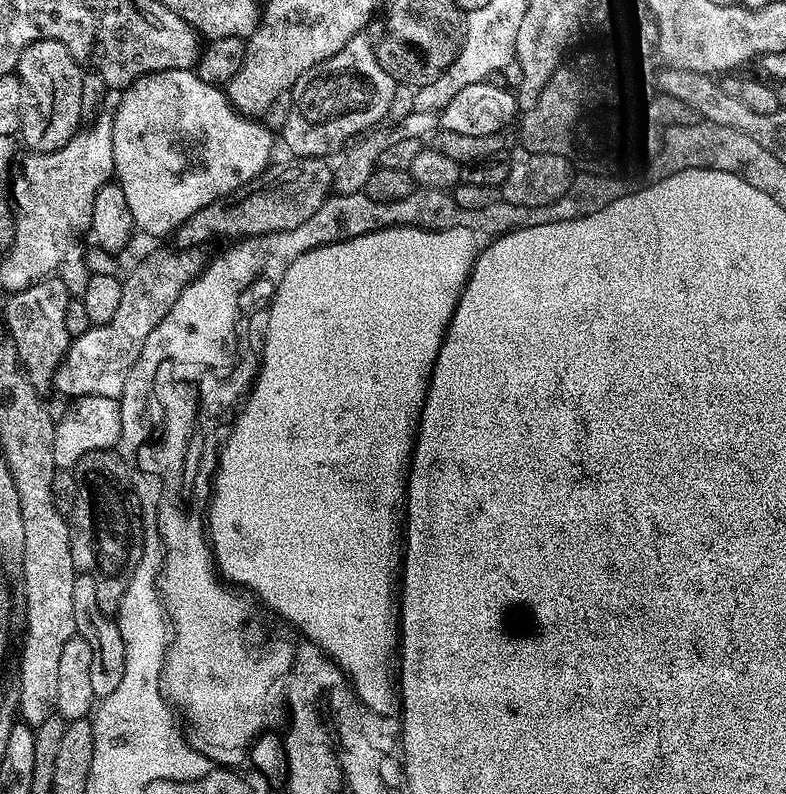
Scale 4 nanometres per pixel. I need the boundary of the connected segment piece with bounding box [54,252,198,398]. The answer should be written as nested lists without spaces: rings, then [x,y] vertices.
[[[160,252],[157,256],[148,256],[132,273],[122,280],[122,302],[110,322],[98,324],[86,330],[86,334],[75,337],[68,345],[68,351],[64,353],[64,361],[56,368],[54,388],[57,388],[64,396],[79,398],[82,396],[105,396],[106,398],[118,398],[122,394],[126,383],[126,376],[146,343],[146,338],[153,333],[154,328],[170,314],[174,302],[182,294],[182,290],[197,275],[198,264],[192,261],[192,254],[188,252],[173,252],[168,254]]]

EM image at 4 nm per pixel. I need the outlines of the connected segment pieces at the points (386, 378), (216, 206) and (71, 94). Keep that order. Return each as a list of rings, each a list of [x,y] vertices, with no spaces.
[[[387,228],[381,232],[368,232],[364,236],[356,236],[352,240],[343,240],[341,244],[324,244],[321,248],[312,250],[312,256],[303,256],[297,264],[290,266],[288,280],[284,280],[284,288],[280,288],[276,312],[272,314],[272,324],[268,338],[267,364],[264,367],[264,376],[261,376],[261,388],[259,388],[250,405],[250,414],[242,417],[241,424],[236,428],[235,436],[232,436],[226,466],[222,467],[218,474],[217,507],[210,513],[210,543],[216,555],[218,566],[225,571],[227,577],[230,578],[230,582],[234,582],[237,588],[247,590],[256,599],[262,601],[269,612],[274,613],[276,616],[289,620],[295,618],[295,626],[298,626],[299,629],[306,633],[307,643],[316,645],[348,677],[361,704],[365,704],[371,712],[376,712],[379,716],[385,718],[391,718],[395,712],[397,715],[401,711],[400,685],[398,683],[398,649],[400,646],[400,586],[402,584],[400,560],[404,548],[404,540],[400,540],[400,536],[404,536],[404,524],[400,524],[400,520],[404,520],[404,479],[408,473],[406,465],[410,462],[410,450],[414,450],[418,446],[418,413],[426,405],[428,375],[434,366],[434,357],[438,355],[438,345],[442,342],[442,333],[446,330],[446,321],[450,318],[455,303],[458,302],[457,293],[460,291],[460,285],[464,281],[462,272],[466,261],[466,246],[471,245],[471,243],[470,234],[464,234],[461,231],[440,230],[438,234],[426,234],[422,230],[390,230]]]
[[[305,156],[303,158],[289,159],[289,164],[284,164],[281,168],[269,167],[263,176],[252,181],[247,188],[243,189],[235,198],[225,198],[210,202],[210,206],[202,206],[198,214],[190,214],[181,228],[177,228],[174,233],[177,249],[192,250],[194,246],[202,244],[212,244],[215,240],[232,240],[228,242],[239,242],[252,236],[269,236],[275,232],[285,232],[294,230],[294,226],[302,226],[306,218],[310,218],[326,202],[329,196],[333,195],[333,174],[329,161],[315,156]]]
[[[39,40],[32,45],[36,48],[36,68],[38,72],[26,72],[18,74],[20,78],[36,78],[36,90],[34,90],[34,104],[32,112],[22,114],[19,139],[24,139],[29,153],[53,152],[62,150],[70,138],[74,138],[82,127],[80,114],[86,110],[82,102],[82,66],[62,46],[62,42],[53,40]]]

